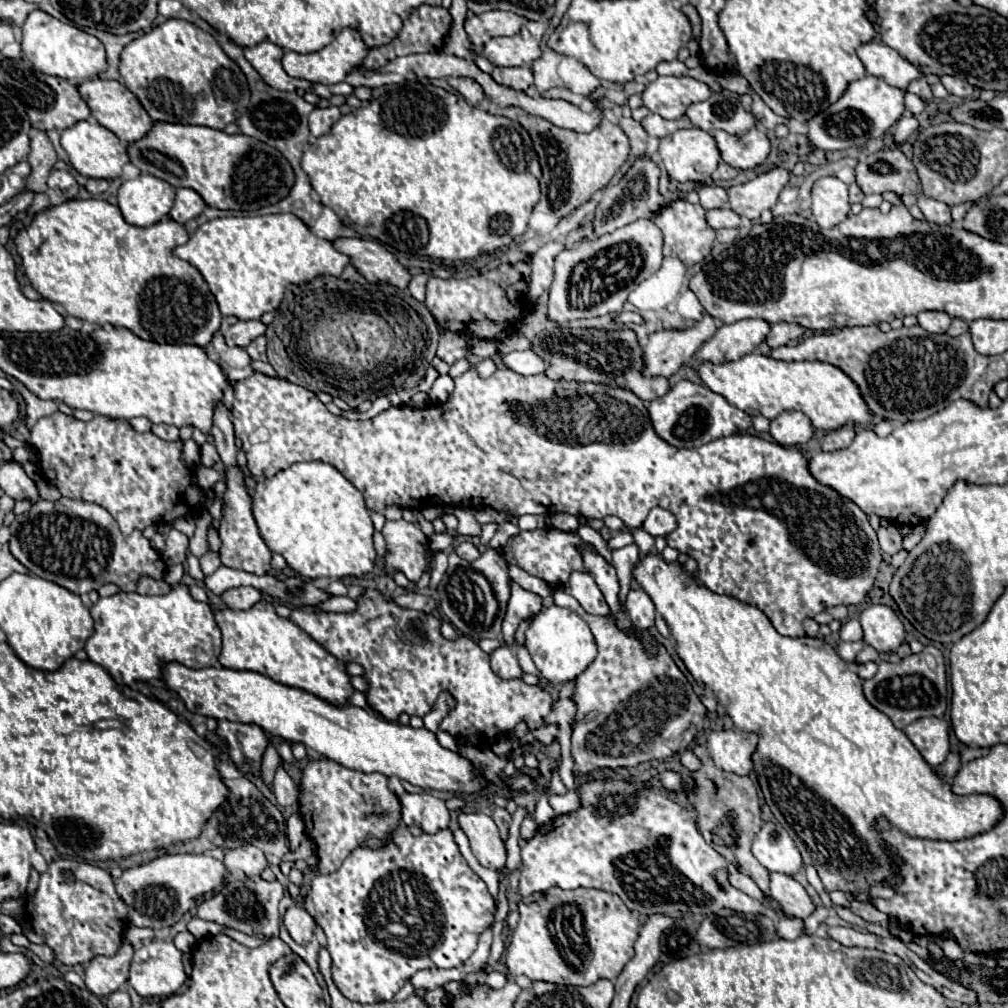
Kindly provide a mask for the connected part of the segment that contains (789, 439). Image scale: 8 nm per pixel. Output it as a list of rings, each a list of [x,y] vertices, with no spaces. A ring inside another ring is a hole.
[[[783,411],[771,421],[771,437],[779,445],[803,445],[813,437],[811,419],[799,411]]]

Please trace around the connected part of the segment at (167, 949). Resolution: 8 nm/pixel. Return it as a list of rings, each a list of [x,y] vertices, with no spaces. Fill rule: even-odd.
[[[149,941],[133,955],[129,985],[143,997],[167,997],[175,993],[187,975],[181,963],[181,951],[173,943]]]

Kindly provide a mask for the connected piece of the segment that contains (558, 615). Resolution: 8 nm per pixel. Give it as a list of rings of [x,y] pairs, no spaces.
[[[557,605],[543,609],[525,631],[525,647],[531,653],[535,667],[541,677],[549,683],[565,683],[581,675],[597,657],[597,643],[589,625],[571,609],[561,609]]]

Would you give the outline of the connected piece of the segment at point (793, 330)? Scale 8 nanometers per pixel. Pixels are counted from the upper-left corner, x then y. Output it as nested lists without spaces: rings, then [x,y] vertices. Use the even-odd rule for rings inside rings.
[[[773,323],[771,333],[767,337],[767,345],[771,349],[775,349],[775,347],[781,347],[781,345],[787,345],[793,339],[803,337],[805,333],[807,333],[807,329],[797,325],[797,323]]]

